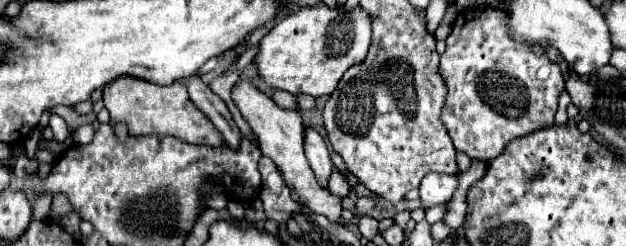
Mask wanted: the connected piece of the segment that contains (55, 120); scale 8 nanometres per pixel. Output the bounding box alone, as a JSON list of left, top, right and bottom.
[50,115,70,141]

